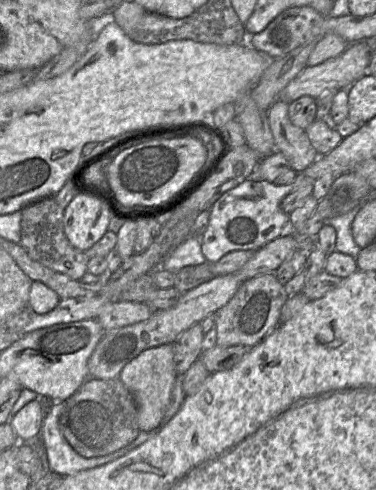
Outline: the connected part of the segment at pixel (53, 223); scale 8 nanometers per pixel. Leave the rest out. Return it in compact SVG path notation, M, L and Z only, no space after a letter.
M53 197L42 198L22 208L20 245L32 259L72 279L80 280L87 272L90 258L69 242L63 228L63 213L64 209Z

